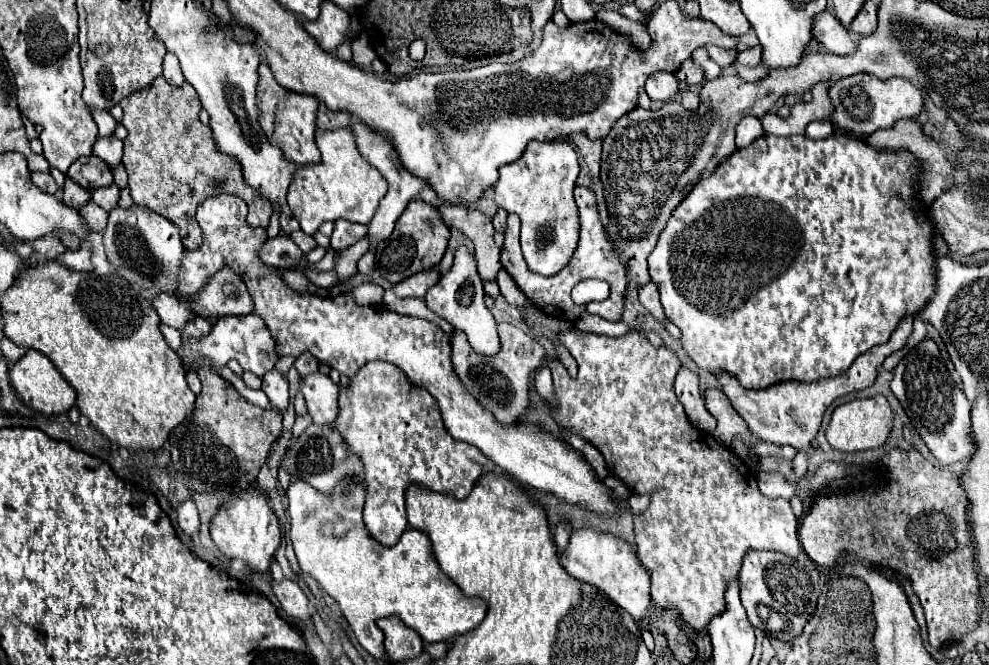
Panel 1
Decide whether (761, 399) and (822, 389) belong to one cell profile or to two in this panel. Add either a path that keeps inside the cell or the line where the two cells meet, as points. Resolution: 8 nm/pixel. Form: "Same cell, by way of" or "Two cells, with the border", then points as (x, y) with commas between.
Same cell, by way of (791, 398)

